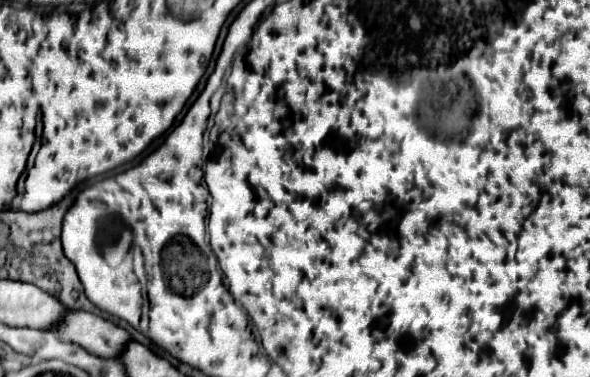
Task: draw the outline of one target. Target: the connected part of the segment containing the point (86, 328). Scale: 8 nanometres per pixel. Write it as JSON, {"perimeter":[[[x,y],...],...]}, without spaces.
{"perimeter":[[[67,312],[55,332],[61,340],[77,342],[101,358],[119,358],[131,342],[123,328],[89,312]]]}

